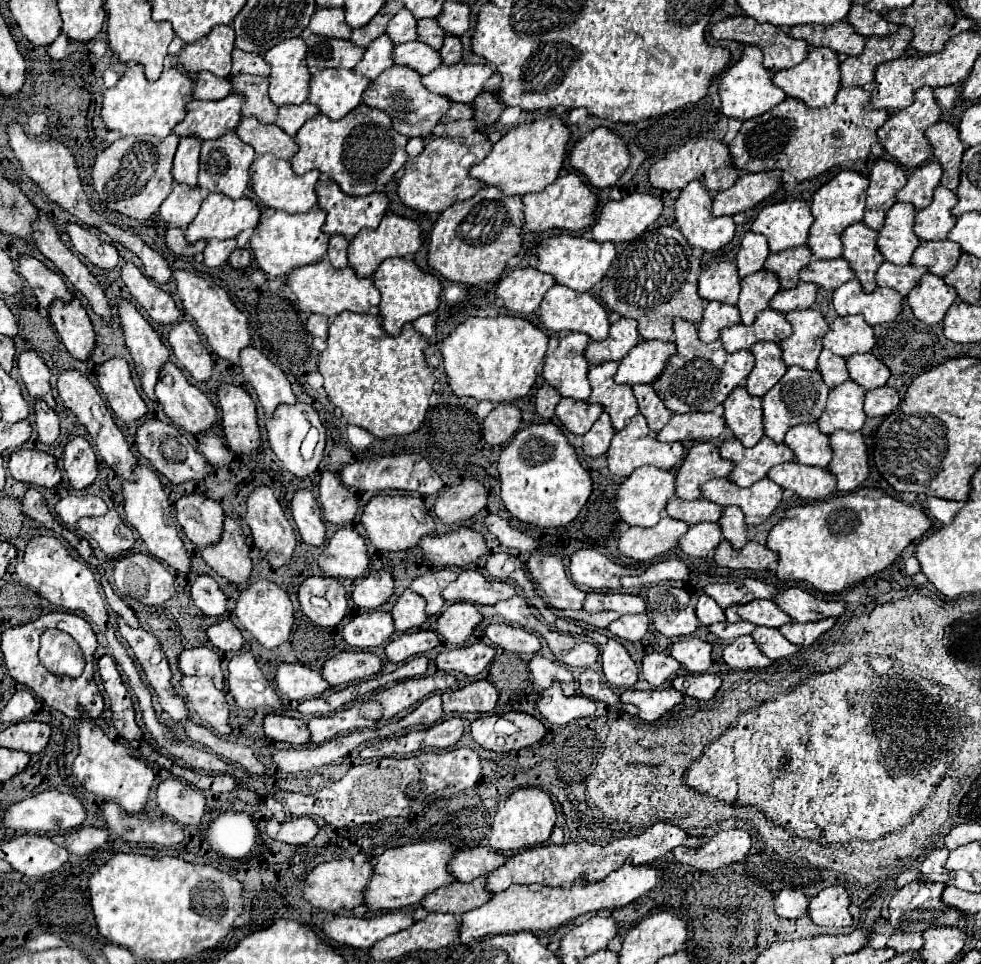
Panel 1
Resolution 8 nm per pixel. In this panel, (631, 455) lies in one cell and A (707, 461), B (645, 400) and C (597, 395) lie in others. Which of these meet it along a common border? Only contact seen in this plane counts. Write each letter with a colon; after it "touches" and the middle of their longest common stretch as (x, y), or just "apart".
A: touches (680, 462)
B: touches (646, 423)
C: touches (628, 422)

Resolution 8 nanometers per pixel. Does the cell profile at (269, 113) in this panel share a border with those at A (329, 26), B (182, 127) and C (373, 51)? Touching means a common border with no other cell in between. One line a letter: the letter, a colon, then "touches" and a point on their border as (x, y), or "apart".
A: apart
B: touches (242, 102)
C: apart

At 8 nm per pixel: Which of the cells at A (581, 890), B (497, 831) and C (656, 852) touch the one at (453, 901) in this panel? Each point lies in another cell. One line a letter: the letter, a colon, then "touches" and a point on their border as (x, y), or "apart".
A: touches (476, 907)
B: apart
C: touches (486, 889)

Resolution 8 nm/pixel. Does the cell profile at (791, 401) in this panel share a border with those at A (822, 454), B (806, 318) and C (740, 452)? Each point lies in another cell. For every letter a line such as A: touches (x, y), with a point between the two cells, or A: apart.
A: touches (795, 425)
B: touches (803, 367)
C: touches (772, 439)

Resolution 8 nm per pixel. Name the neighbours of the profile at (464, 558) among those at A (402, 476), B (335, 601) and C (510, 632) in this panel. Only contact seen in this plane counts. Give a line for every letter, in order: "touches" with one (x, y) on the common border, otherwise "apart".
A: apart
B: apart
C: apart

